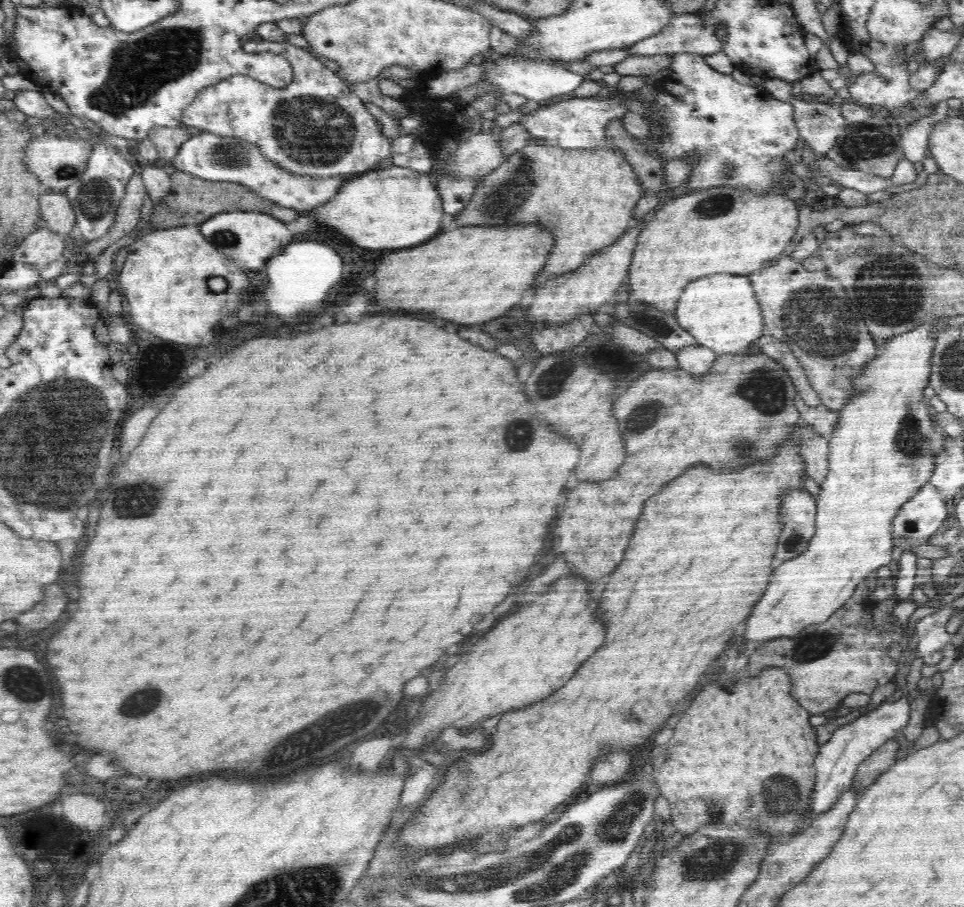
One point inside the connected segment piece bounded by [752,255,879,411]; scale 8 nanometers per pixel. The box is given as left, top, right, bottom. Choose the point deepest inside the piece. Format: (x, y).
(809, 311)

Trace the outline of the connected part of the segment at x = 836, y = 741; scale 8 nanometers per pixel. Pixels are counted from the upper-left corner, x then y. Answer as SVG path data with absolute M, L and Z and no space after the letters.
M903 696L895 702L881 703L868 714L861 715L850 724L837 728L828 742L819 746L815 758L815 787L811 794L812 813L818 815L827 812L840 801L840 796L848 791L858 765L868 758L879 746L895 738L896 732L902 732L910 718L910 699Z

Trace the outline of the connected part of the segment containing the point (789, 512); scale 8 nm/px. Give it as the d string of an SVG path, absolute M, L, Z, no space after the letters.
M794 490L782 496L778 518L784 528L778 538L776 558L790 560L792 556L798 556L808 548L808 541L816 530L816 512L814 496L808 492Z

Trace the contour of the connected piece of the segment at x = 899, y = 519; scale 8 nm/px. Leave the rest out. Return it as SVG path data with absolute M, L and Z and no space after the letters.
M929 482L921 486L893 518L893 536L926 544L948 515L940 496L940 491Z

